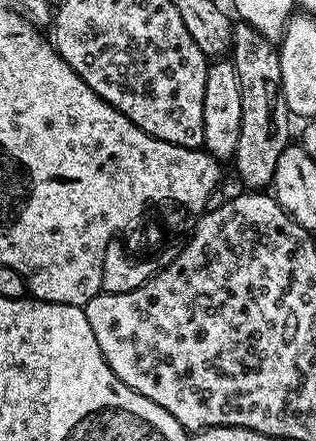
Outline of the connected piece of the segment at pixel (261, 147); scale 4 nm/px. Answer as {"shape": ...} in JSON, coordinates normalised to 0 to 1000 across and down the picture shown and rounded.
{"shape":[[[753,48],[737,63],[731,138],[756,172],[756,218],[769,227],[769,272],[756,272],[756,327],[731,361],[750,374],[766,424],[826,435],[861,415],[870,372],[883,354],[921,329],[915,277],[921,261],[896,227],[896,190],[883,163],[880,107],[839,82],[820,82],[807,63]]]}

